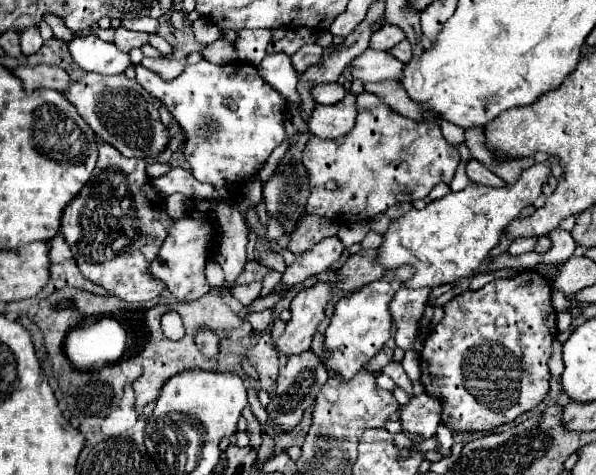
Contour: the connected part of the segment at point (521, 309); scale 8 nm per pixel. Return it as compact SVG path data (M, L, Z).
M535 268L529 270L521 270L517 276L513 278L499 278L489 282L487 286L483 286L481 290L473 292L473 290L465 290L463 294L455 296L453 300L449 300L445 306L445 318L431 330L431 334L425 340L423 352L421 352L421 382L425 386L425 392L439 398L443 402L443 408L447 412L447 422L451 426L451 430L461 430L461 432L479 432L479 430L493 430L501 424L513 422L519 414L535 408L545 394L549 392L549 358L551 358L551 342L557 336L557 310L551 304L551 284L549 280Z

